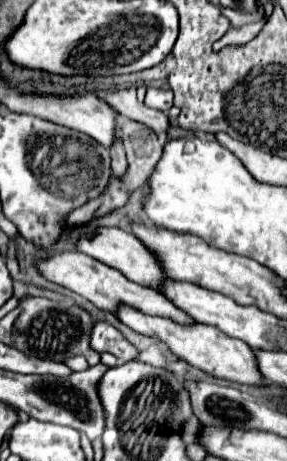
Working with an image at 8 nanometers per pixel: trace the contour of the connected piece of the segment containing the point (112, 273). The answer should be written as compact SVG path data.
M82 252L52 254L46 260L42 260L38 264L38 268L48 280L70 288L72 292L88 298L94 306L98 306L102 310L114 312L114 304L122 302L122 304L134 304L134 308L138 308L140 312L146 312L150 316L170 316L170 320L178 320L180 324L196 324L194 320L190 320L190 316L186 316L184 312L178 312L178 308L174 308L174 304L170 304L170 300L166 300L164 296L158 296L158 292L154 292L152 288L126 280L126 276L122 276L122 272L118 272L110 266L104 266L102 262L90 258Z

